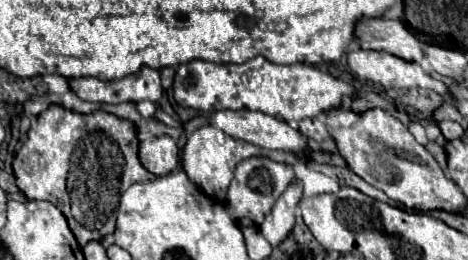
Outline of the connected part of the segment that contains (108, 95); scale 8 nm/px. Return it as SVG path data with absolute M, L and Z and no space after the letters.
M141 67L137 75L127 75L117 81L101 81L95 77L71 79L71 89L79 99L93 103L137 103L143 99L157 103L164 94L161 73L151 67Z

